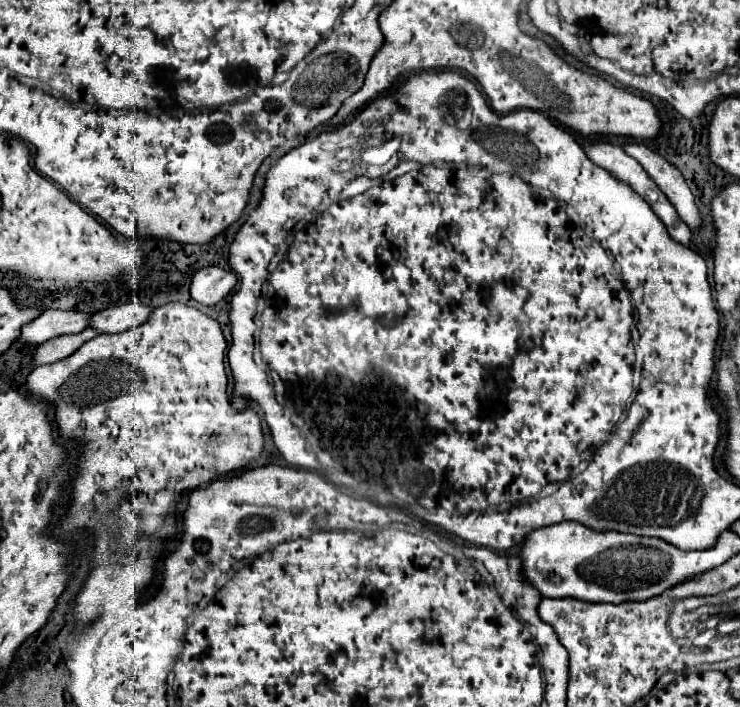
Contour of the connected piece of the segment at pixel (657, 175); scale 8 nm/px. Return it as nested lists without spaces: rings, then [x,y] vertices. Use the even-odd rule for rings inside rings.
[[[627,142],[623,144],[623,150],[643,166],[643,170],[653,178],[653,182],[675,206],[679,216],[687,220],[685,224],[691,230],[695,230],[701,224],[701,216],[699,216],[699,208],[695,206],[695,198],[681,172],[673,164],[669,164],[663,156],[647,148],[643,142]]]

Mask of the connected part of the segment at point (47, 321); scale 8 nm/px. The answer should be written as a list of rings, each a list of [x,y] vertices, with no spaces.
[[[45,310],[21,328],[19,340],[23,344],[39,346],[51,338],[81,332],[85,330],[85,320],[89,320],[89,316],[91,314],[75,310]]]

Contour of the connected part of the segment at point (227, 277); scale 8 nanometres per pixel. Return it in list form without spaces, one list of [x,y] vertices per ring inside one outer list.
[[[219,266],[201,268],[191,282],[191,298],[203,306],[215,306],[221,302],[237,284],[237,276],[231,270]]]

